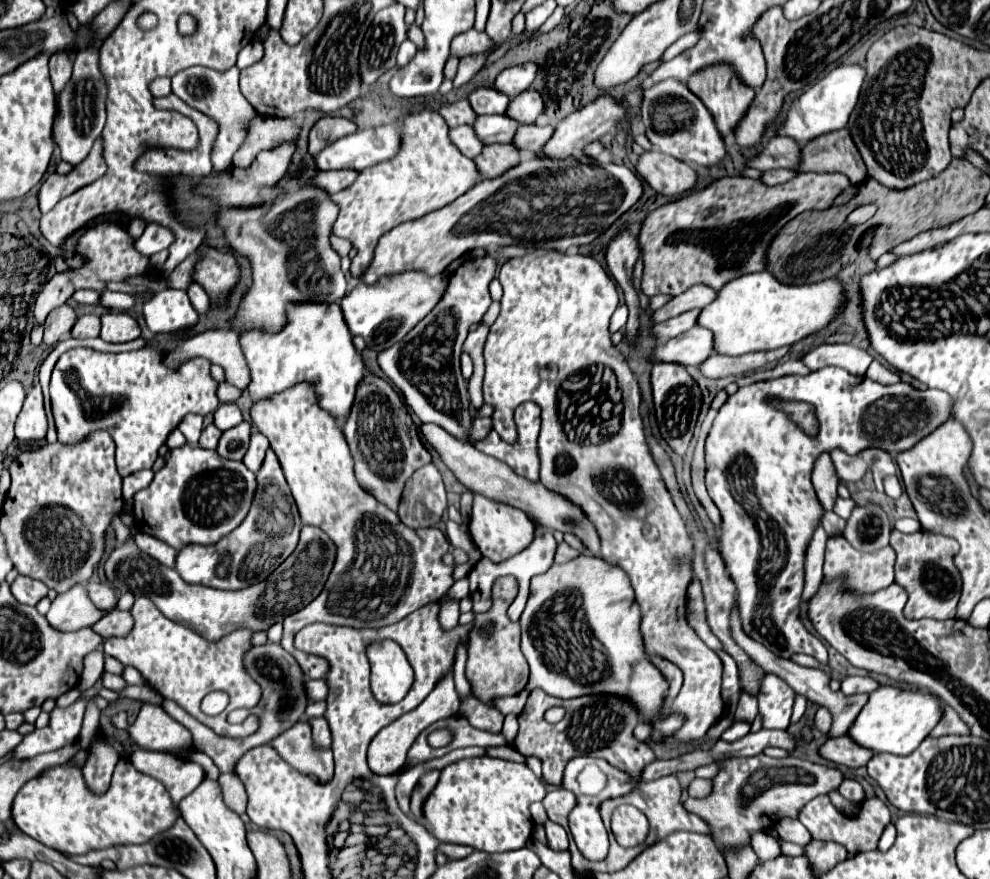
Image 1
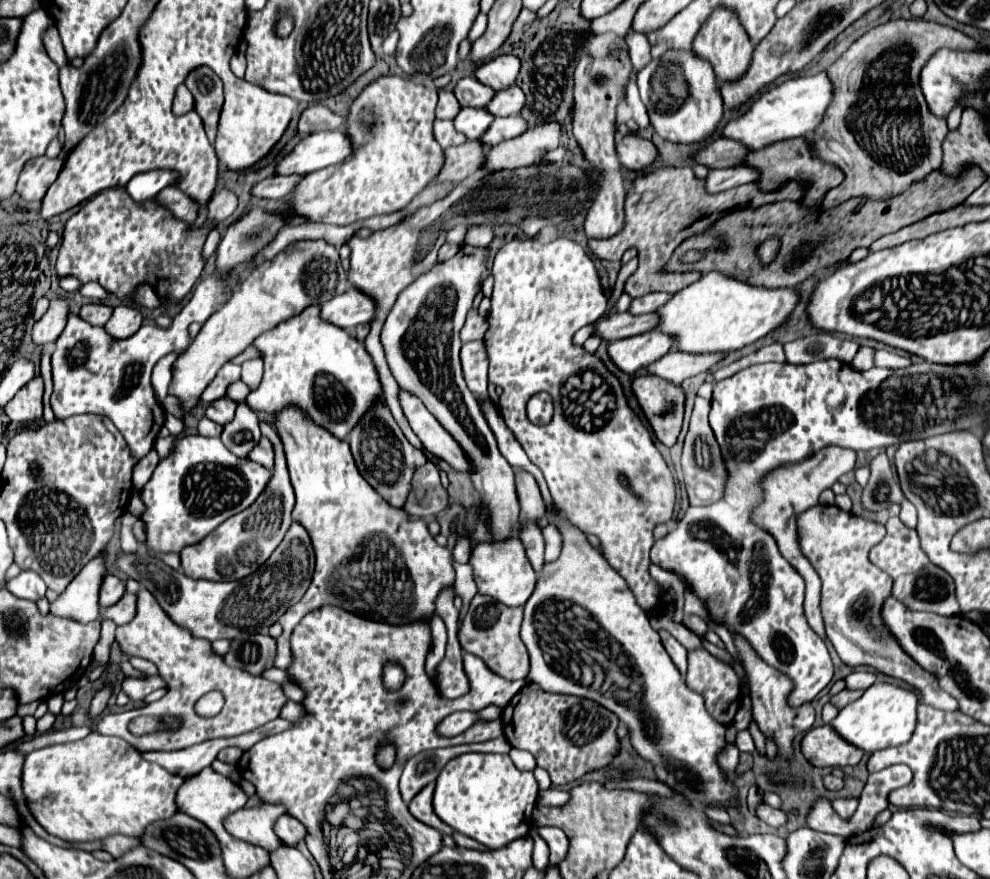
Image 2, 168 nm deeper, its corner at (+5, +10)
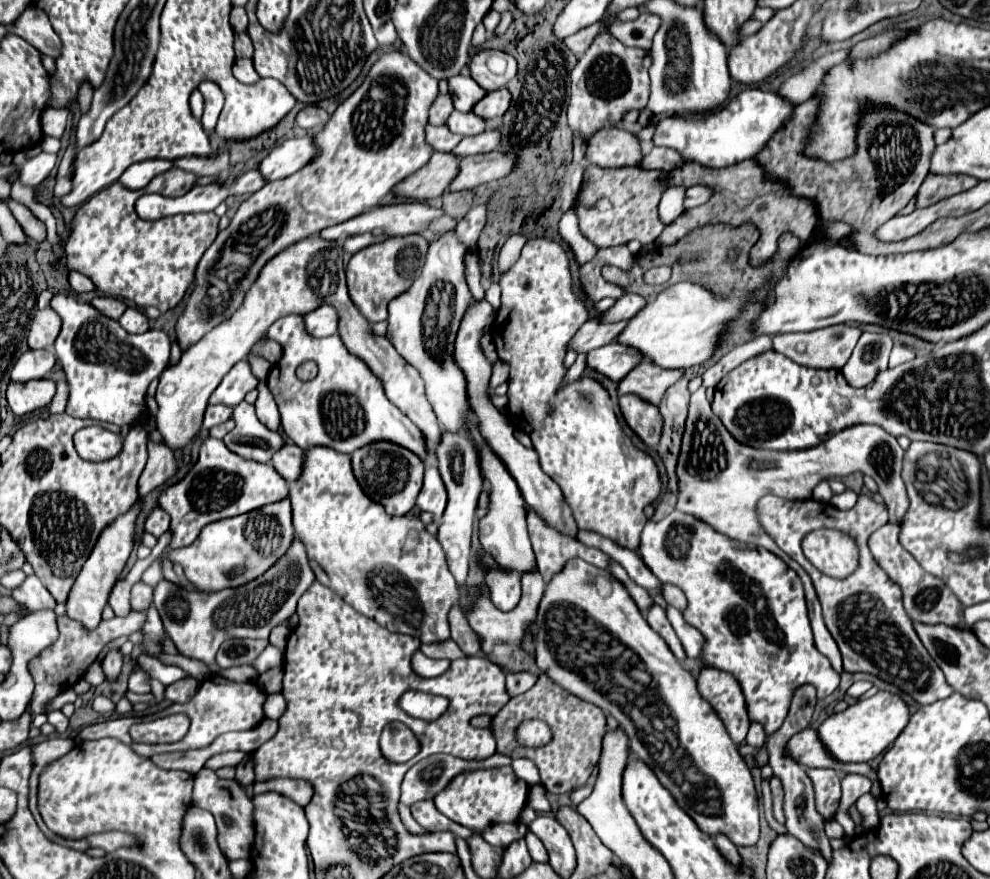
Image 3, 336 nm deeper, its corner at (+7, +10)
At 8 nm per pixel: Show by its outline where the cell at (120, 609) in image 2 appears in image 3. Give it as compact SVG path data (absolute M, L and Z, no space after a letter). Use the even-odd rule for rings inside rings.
M135 583L131 593L131 611L145 611L153 603L153 587L145 583Z

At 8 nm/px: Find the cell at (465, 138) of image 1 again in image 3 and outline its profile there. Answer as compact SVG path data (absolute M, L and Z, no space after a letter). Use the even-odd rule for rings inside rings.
M427 125L425 127L425 135L427 135L427 143L435 149L435 151L453 151L455 145L463 139L457 137L455 133L449 133L447 125Z

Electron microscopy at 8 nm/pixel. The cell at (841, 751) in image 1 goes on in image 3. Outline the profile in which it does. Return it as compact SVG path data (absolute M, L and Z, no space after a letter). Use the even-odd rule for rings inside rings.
M807 727L805 731L801 731L789 739L789 753L795 761L799 761L801 765L807 765L807 767L827 767L827 769L835 769L839 773L859 773L865 777L875 777L875 773L871 771L871 767L867 763L845 765L845 763L833 759L831 753L827 753L825 745L821 743L817 731L811 727Z

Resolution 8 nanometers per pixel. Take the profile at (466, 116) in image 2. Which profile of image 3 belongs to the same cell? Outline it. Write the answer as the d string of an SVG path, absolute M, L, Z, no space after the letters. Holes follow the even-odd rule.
M453 111L447 119L447 127L459 135L477 135L477 133L485 131L487 123L485 123L485 119L477 117L473 111L469 111L469 113Z

